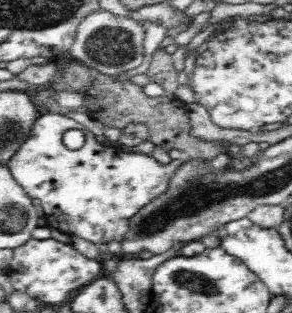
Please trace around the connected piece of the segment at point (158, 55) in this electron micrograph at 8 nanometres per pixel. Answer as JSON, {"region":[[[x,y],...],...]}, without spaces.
{"region":[[[163,48],[155,49],[145,74],[150,83],[153,82],[161,86],[165,96],[173,96],[178,88],[178,74],[173,67],[173,58]]]}

